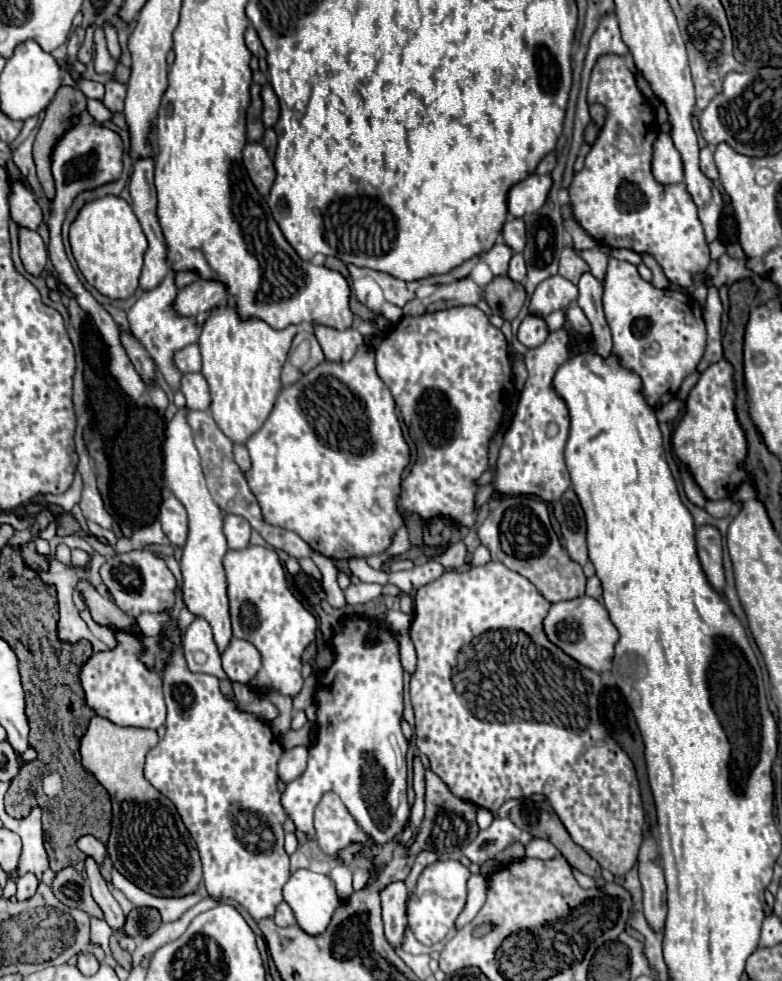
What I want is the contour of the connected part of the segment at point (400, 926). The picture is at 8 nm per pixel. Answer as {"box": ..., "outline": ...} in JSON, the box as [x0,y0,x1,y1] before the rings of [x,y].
{"box":[379,881,407,947],"outline":[[[395,881],[385,885],[379,891],[381,897],[381,909],[383,909],[383,925],[387,941],[393,947],[399,947],[403,941],[403,933],[407,927],[407,915],[405,915],[405,901],[407,901],[407,887],[403,881]]]}

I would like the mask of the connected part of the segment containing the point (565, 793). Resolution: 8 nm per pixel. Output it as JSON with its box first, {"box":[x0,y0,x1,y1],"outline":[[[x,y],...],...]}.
{"box":[409,561,645,875],"outline":[[[489,561],[481,567],[471,567],[463,573],[447,571],[437,581],[421,587],[415,593],[415,617],[411,623],[411,639],[417,651],[417,669],[409,681],[411,705],[415,711],[415,729],[417,729],[417,747],[423,755],[429,757],[431,769],[451,787],[451,791],[475,803],[477,807],[489,809],[497,813],[497,809],[509,799],[523,799],[531,795],[545,795],[551,803],[553,811],[559,815],[561,823],[569,831],[571,839],[581,845],[603,869],[609,869],[613,875],[625,875],[633,869],[637,861],[637,851],[643,841],[643,825],[645,825],[645,811],[639,795],[639,783],[635,779],[635,793],[633,793],[633,761],[629,755],[619,747],[615,737],[607,731],[599,717],[599,693],[601,693],[601,677],[593,669],[577,663],[569,657],[563,649],[551,643],[543,629],[543,619],[549,613],[551,603],[537,591],[537,587],[525,579],[523,575],[511,571],[499,561]]]}

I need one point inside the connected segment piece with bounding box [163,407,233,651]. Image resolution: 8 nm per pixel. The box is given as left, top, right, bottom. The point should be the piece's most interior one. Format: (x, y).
(204, 589)

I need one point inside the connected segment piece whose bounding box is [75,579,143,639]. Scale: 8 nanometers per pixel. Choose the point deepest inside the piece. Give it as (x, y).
(104, 612)

